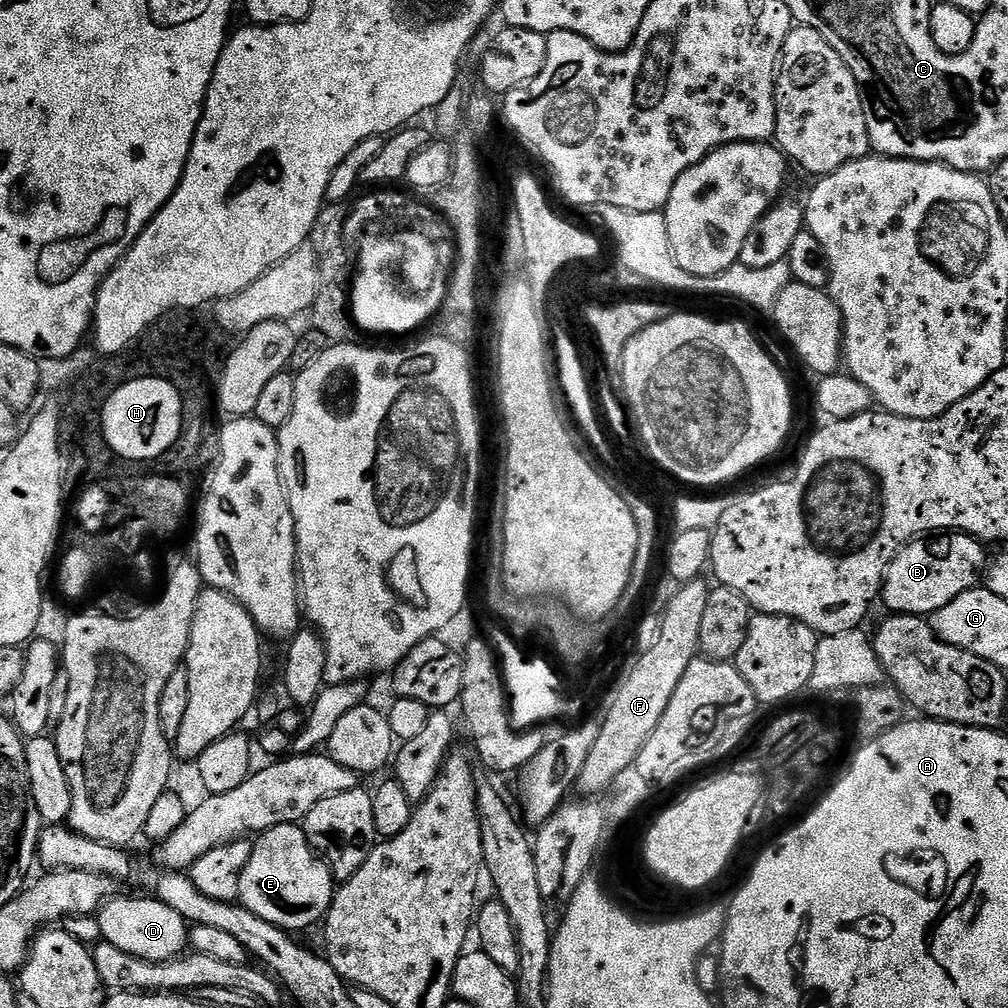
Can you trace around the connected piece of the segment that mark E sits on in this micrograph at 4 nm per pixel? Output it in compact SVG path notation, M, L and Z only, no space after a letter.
M283 824L259 833L252 844L250 862L242 870L239 903L265 922L299 934L327 916L338 887L328 863L315 852L300 824Z

